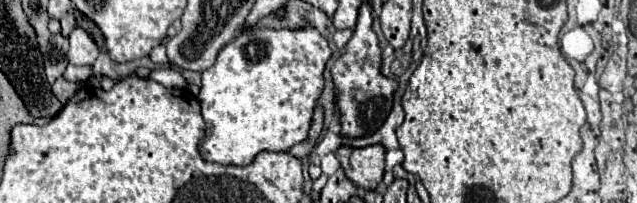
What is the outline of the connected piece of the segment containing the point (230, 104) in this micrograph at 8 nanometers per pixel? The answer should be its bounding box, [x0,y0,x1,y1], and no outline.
[197,27,329,167]

